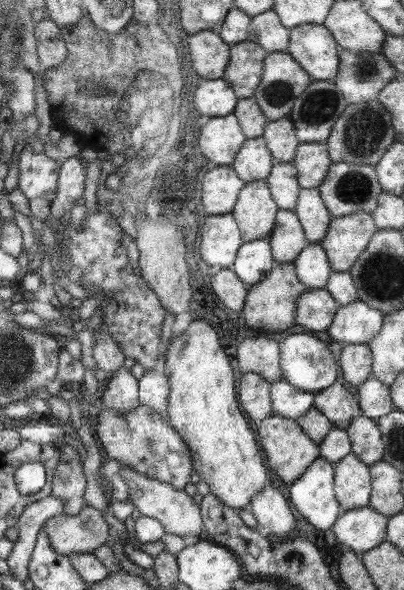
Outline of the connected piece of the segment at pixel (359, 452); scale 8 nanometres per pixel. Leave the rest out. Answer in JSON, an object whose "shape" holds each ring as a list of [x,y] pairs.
{"shape":[[[359,416],[349,425],[349,437],[352,438],[352,452],[368,466],[384,459],[383,442],[381,441],[378,420],[367,416]]]}

